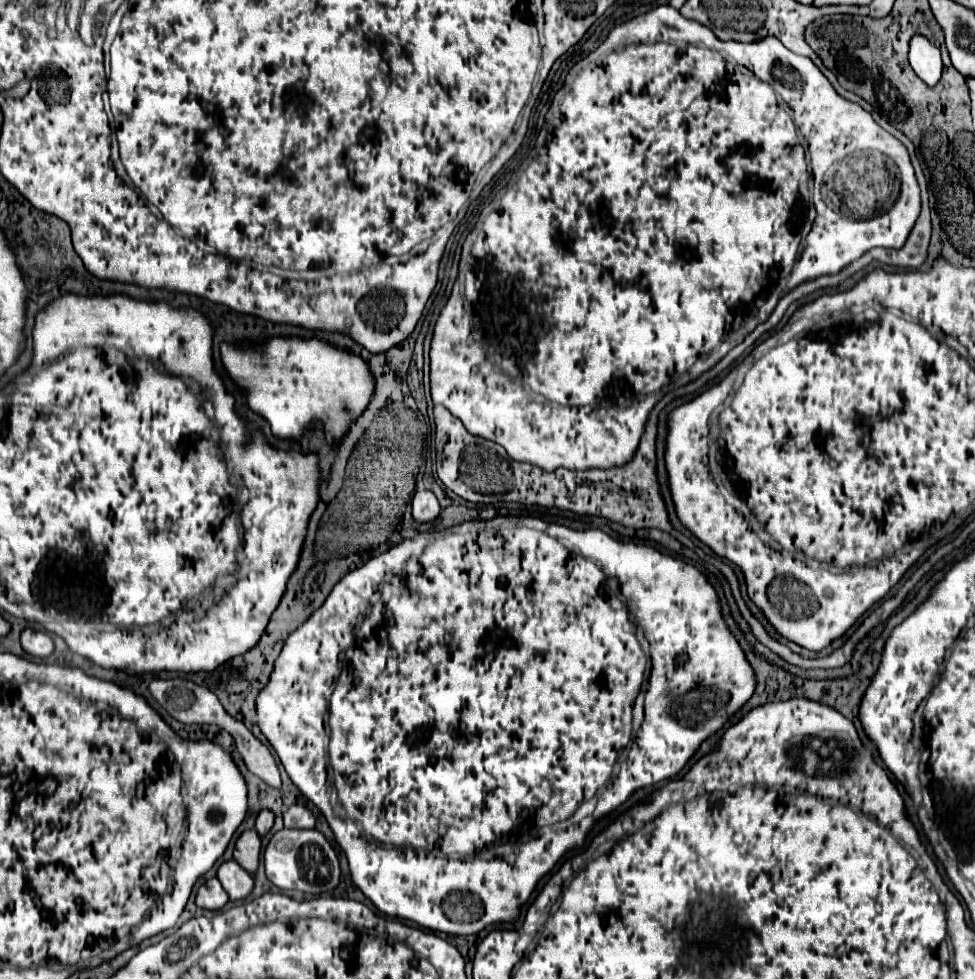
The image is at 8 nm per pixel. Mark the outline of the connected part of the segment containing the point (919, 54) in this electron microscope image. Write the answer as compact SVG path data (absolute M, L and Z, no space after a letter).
M914 36L910 42L910 66L928 86L936 86L942 76L940 50L924 36Z

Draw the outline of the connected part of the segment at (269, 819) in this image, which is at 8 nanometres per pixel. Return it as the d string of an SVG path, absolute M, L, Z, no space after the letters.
M262 810L262 812L258 814L258 818L256 818L256 832L258 832L260 836L266 836L266 834L270 832L272 824L274 824L274 814L272 814L270 810Z

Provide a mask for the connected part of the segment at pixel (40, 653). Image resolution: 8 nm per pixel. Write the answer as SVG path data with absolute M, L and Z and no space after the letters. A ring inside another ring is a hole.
M24 628L22 630L22 648L34 656L34 658L46 658L52 654L54 650L54 642L52 638L42 632L42 630L34 630L34 628Z

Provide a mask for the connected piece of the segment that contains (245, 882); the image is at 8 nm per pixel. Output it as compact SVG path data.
M234 860L224 862L218 868L218 880L222 882L222 886L228 892L232 902L244 900L252 892L252 888L254 888L252 874L248 874L244 868L240 868L238 862L234 862Z

